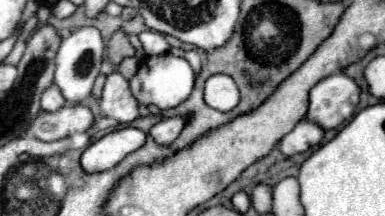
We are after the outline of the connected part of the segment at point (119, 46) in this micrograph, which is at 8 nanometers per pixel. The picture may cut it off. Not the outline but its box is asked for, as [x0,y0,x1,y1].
[108,32,136,66]

